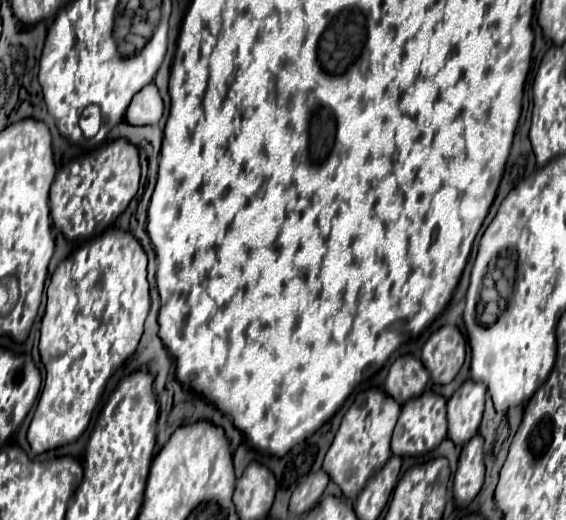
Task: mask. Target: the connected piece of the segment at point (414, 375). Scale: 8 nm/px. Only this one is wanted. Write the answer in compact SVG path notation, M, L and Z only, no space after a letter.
M400 356L390 366L384 390L398 404L406 404L412 398L418 398L428 388L428 380L430 374L426 374L426 368L418 358Z

